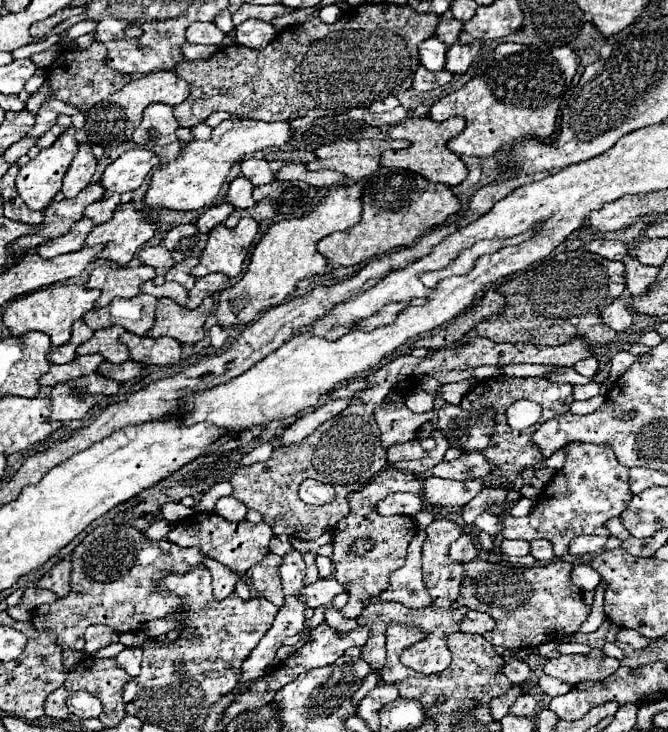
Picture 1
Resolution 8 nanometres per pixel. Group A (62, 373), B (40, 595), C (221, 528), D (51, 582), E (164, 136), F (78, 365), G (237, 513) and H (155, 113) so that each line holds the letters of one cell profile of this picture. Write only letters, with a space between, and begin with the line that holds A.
A F
B
C
D
E H
G

